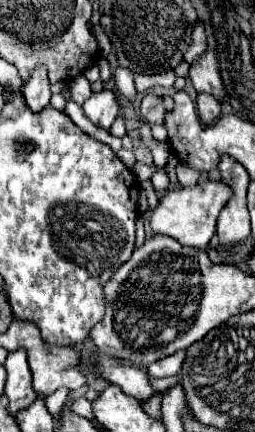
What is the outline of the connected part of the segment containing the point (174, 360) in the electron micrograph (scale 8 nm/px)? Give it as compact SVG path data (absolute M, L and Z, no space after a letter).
M177 351L165 359L159 359L157 363L151 363L147 367L147 371L153 377L171 377L171 375L177 375L181 371L183 359L185 359L185 351Z

